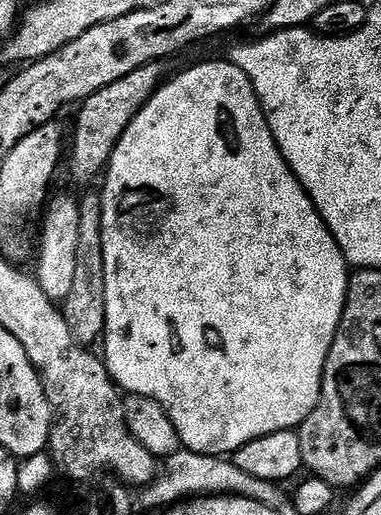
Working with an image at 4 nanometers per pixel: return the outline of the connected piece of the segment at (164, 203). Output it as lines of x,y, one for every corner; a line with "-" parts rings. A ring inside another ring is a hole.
224,61
199,63
181,72
176,79
168,78
141,113
133,117
129,129
125,129
117,149
111,154
102,183
101,237
105,249
107,330
103,333
101,348
111,378
124,392
156,399
169,413
180,444
188,451
230,456
257,437
302,425
323,392
323,370
347,304
347,286
351,284
352,272
315,202
285,161
247,74
237,64

